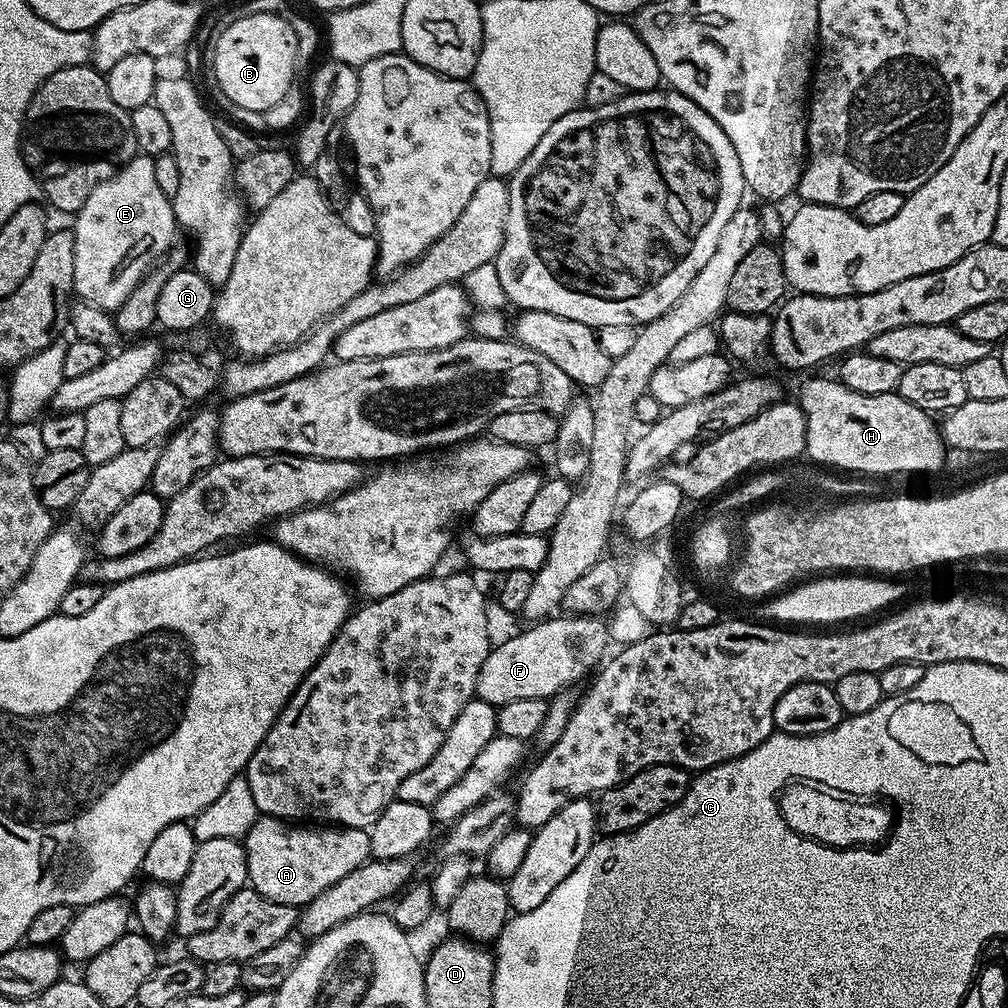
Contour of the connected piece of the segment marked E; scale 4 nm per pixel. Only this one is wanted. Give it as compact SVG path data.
M138 154L133 160L128 161L119 170L113 171L109 180L104 180L93 183L90 194L86 198L86 202L80 208L79 212L75 213L74 220L76 225L71 225L70 231L74 234L74 292L83 303L92 304L96 308L103 308L105 310L115 310L122 306L122 302L126 302L126 298L130 298L130 292L138 286L140 279L148 273L149 268L157 263L163 257L164 253L169 248L173 247L174 241L172 240L178 233L178 225L176 222L176 215L172 209L172 201L166 195L162 194L162 190L158 186L158 181L154 179L154 159L150 156Z

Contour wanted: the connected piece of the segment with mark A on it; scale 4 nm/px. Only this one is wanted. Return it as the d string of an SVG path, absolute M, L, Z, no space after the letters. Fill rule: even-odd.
M261 815L254 826L243 837L244 853L248 856L248 879L251 887L263 894L267 900L283 904L303 906L316 897L317 892L326 890L329 884L337 884L354 870L358 870L370 859L372 847L368 832L363 828L324 826L321 832L311 836L299 832L287 820ZM266 846L270 850L266 854Z

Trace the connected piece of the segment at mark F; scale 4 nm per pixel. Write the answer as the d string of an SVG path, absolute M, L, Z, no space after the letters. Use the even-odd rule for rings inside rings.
M560 614L555 618L533 623L525 632L502 641L497 648L495 645L489 651L486 662L482 662L482 670L478 670L476 696L497 706L514 702L518 698L548 700L558 692L571 689L573 687L571 684L578 683L588 671L591 673L605 659L604 647L609 644L607 623L592 614Z

